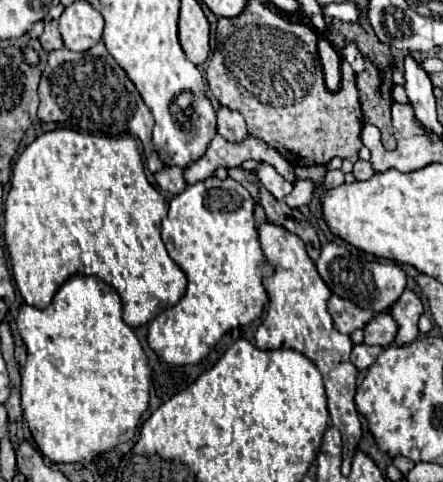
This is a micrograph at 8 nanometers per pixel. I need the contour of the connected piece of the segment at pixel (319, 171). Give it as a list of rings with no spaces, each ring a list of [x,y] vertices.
[[[313,165],[313,167],[297,167],[295,169],[295,173],[297,173],[297,177],[311,177],[311,179],[315,179],[317,183],[323,183],[323,177],[325,177],[325,167],[321,165]]]

